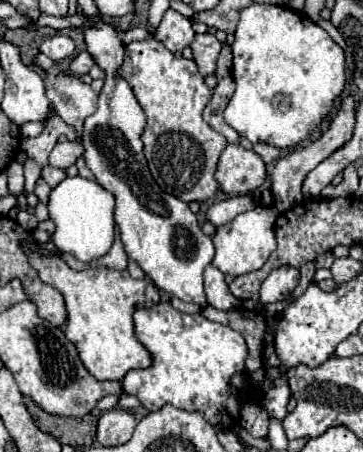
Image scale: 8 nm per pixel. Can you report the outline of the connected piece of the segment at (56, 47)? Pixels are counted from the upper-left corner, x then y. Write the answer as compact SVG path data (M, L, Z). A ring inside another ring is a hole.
M55 35L55 37L49 37L41 43L39 47L47 57L51 57L53 61L63 61L65 57L71 57L73 51L75 51L75 45L71 41L71 37L67 35Z

